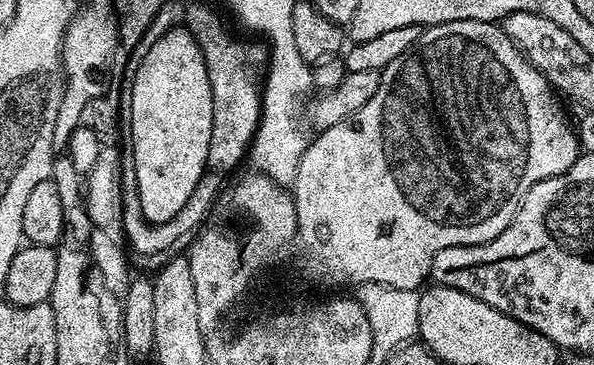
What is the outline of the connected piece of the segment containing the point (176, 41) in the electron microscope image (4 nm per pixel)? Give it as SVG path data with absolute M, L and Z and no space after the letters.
M171 28L148 48L144 60L138 63L134 79L132 80L132 100L131 100L131 147L134 149L135 158L135 178L136 188L138 189L138 199L140 208L144 216L152 223L167 222L176 216L188 204L192 192L196 192L196 184L200 184L200 176L206 170L206 161L208 160L208 148L212 144L212 87L208 80L208 70L205 67L204 56L201 54L201 48L193 35L185 28Z

